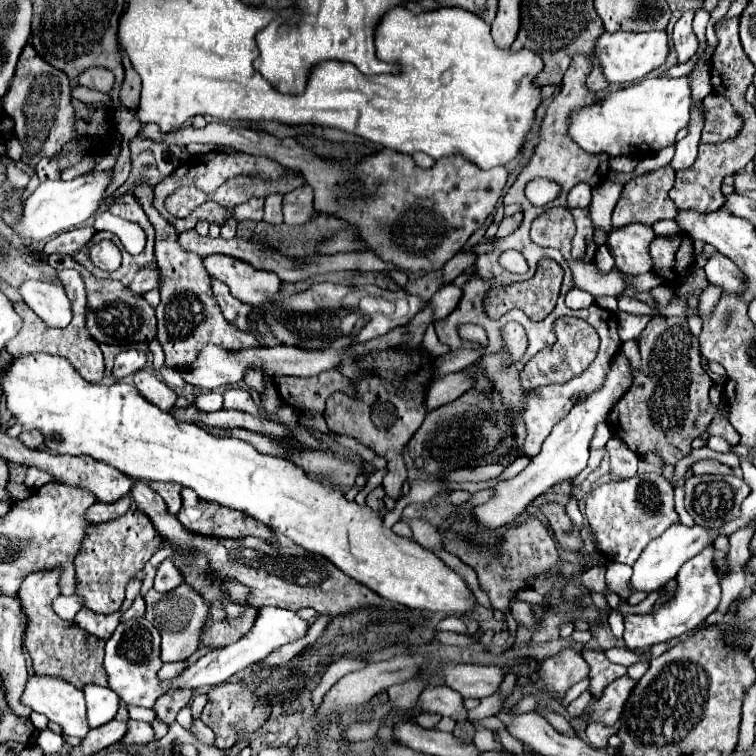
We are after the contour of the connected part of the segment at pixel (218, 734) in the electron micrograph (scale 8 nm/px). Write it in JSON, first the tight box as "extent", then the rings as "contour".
{"extent":[202,684,270,749],"contour":[[[220,684],[216,688],[210,688],[208,692],[208,704],[204,706],[202,712],[202,722],[215,733],[215,746],[219,749],[230,749],[239,742],[240,734],[252,734],[256,732],[266,718],[270,716],[270,704],[264,698],[258,698],[250,688],[242,684]]]}

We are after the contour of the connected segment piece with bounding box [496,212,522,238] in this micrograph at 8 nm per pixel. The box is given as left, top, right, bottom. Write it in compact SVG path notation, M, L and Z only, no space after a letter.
M512 214L512 216L504 216L504 220L500 222L498 226L498 232L496 232L496 238L504 238L504 236L510 236L518 226L522 224L522 214Z

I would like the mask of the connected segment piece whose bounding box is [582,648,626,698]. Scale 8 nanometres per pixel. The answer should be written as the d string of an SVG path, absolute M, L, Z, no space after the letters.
M592 648L590 650L582 650L582 656L590 664L590 686L588 686L588 692L594 698L602 696L606 684L610 684L616 678L626 674L626 666L608 662L608 658L606 658L606 654L602 650L592 650Z

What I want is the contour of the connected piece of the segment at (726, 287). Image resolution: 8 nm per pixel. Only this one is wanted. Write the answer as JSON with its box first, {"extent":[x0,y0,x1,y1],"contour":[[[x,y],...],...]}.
{"extent":[704,252,744,292],"contour":[[[720,252],[708,258],[704,272],[706,272],[708,282],[722,286],[724,292],[742,292],[744,288],[744,276],[740,274],[738,266]]]}

